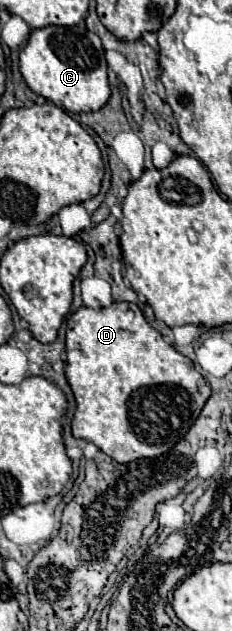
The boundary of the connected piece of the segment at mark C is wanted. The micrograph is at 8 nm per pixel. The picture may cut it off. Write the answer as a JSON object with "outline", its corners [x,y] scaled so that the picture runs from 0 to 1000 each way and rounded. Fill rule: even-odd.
{"outline":[[[280,41],[142,48],[116,73],[82,86],[82,98],[116,136],[289,177],[409,177],[470,158],[478,143],[461,130],[461,98],[435,63],[392,51],[341,57]]]}

